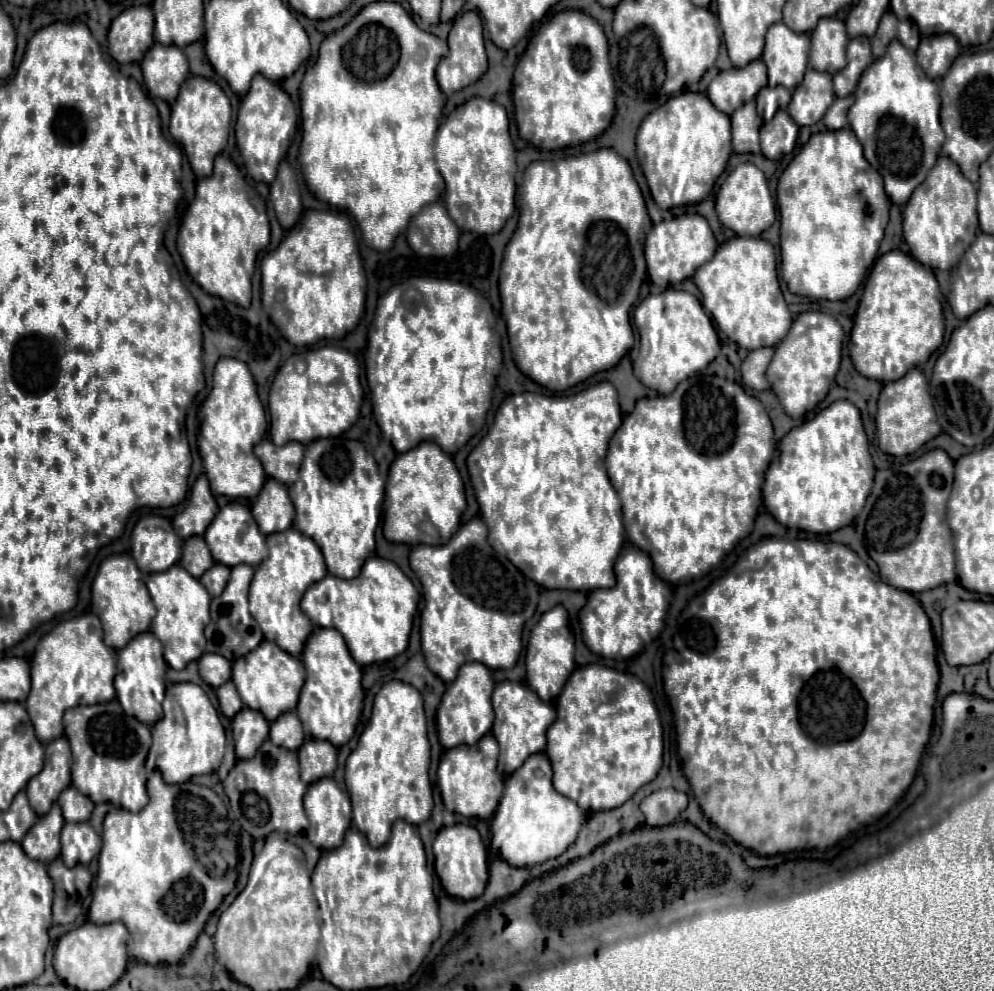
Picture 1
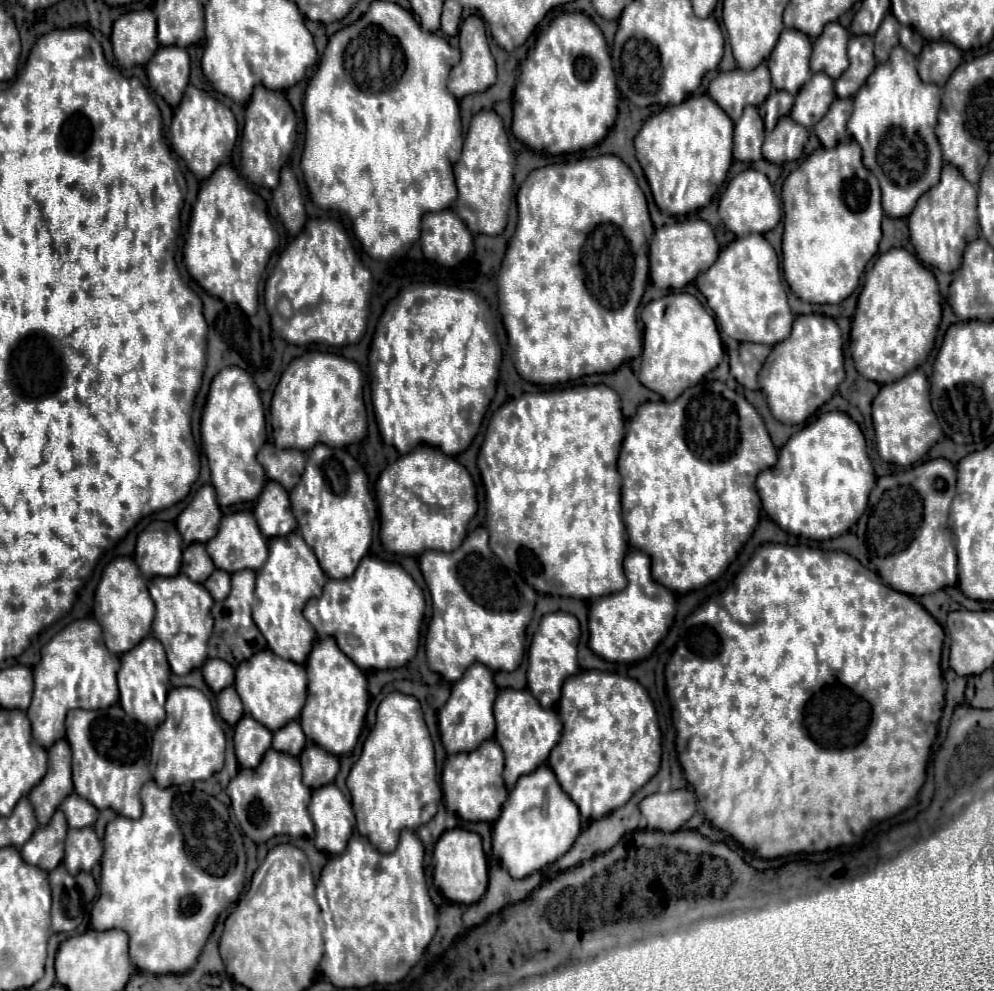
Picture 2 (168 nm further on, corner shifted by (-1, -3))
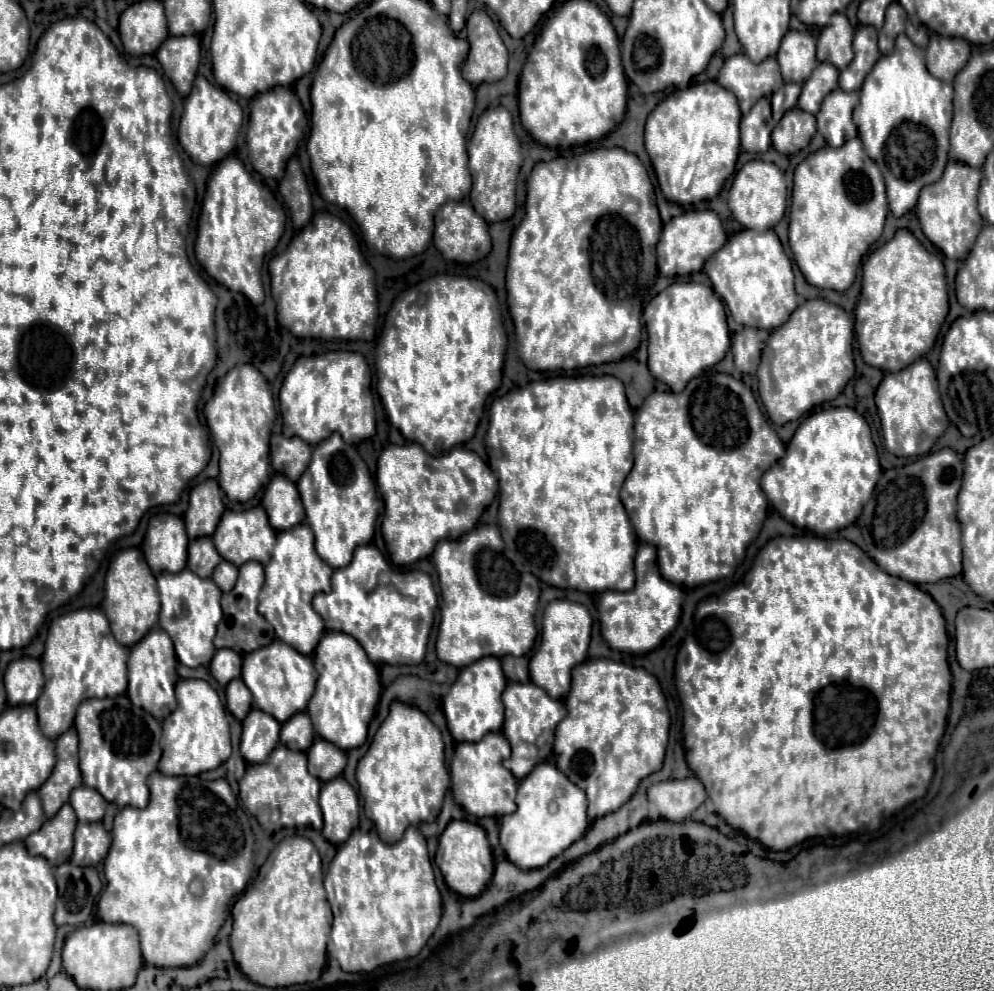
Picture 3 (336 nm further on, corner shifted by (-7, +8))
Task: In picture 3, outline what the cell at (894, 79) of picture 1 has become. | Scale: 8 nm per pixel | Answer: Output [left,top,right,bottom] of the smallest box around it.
[853,34,953,218]

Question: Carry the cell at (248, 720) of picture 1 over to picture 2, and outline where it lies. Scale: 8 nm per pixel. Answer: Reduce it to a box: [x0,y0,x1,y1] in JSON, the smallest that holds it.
[235,715,273,769]

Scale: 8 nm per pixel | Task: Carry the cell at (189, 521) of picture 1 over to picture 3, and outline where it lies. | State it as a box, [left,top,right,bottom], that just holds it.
[185,478,223,538]

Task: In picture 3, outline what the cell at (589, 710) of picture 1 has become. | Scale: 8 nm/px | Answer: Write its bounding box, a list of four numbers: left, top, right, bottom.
[555,658,669,820]

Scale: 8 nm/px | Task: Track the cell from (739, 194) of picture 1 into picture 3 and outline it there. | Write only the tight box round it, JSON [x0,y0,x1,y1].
[729,160,787,230]

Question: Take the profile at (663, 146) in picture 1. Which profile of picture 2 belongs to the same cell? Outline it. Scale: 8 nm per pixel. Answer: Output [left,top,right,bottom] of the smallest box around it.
[637,95,734,215]

